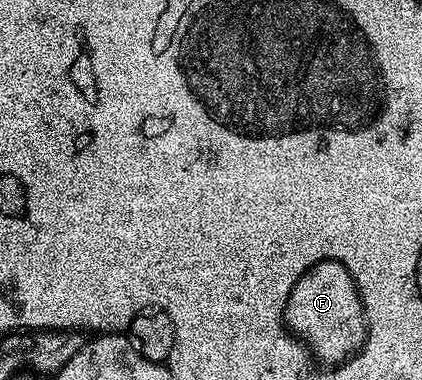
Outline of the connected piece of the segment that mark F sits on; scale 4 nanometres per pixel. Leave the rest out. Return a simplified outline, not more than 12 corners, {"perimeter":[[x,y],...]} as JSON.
{"perimeter":[[316,262],[285,324],[318,363],[353,357],[365,305],[342,262]]}

